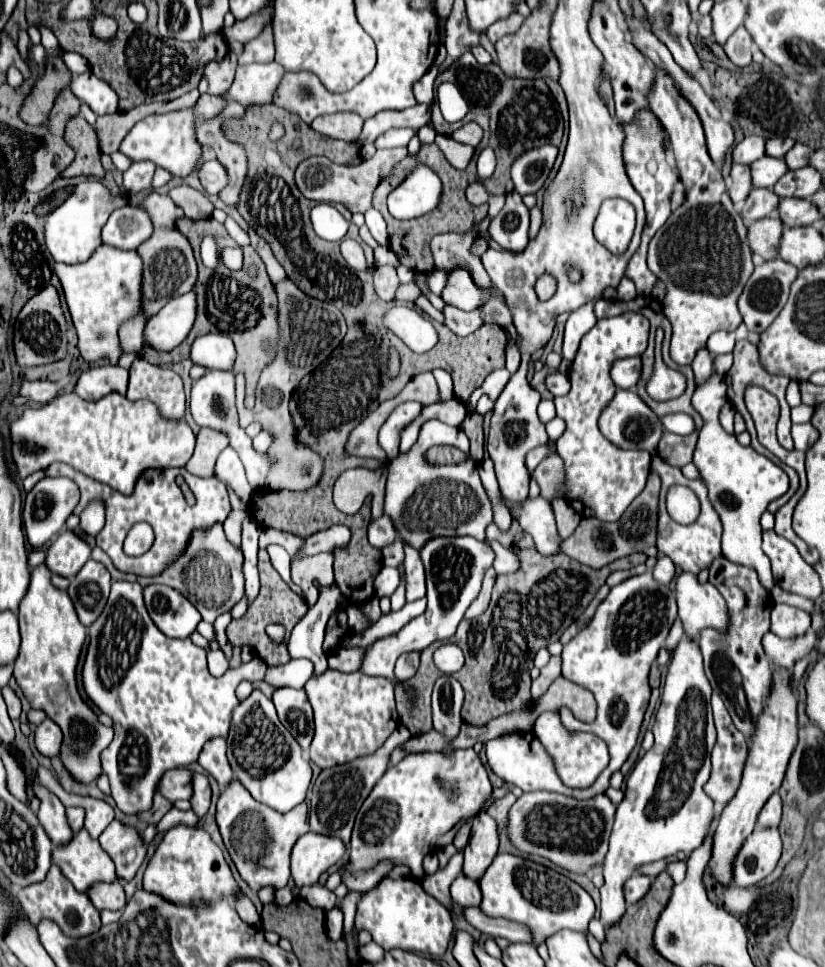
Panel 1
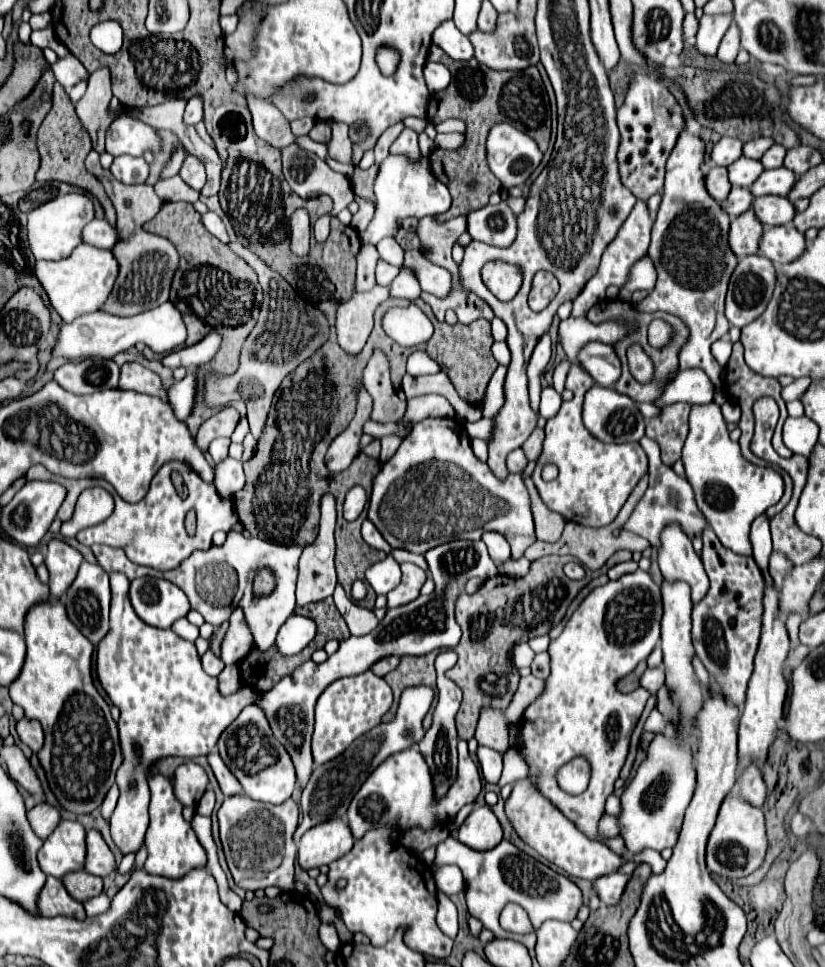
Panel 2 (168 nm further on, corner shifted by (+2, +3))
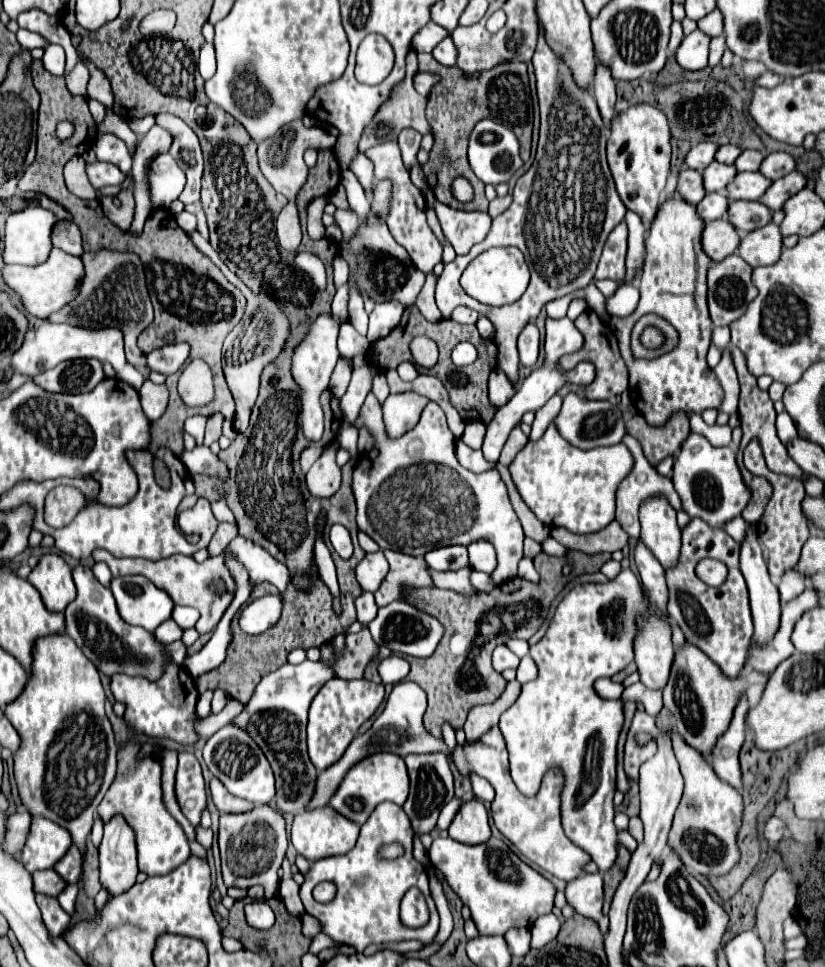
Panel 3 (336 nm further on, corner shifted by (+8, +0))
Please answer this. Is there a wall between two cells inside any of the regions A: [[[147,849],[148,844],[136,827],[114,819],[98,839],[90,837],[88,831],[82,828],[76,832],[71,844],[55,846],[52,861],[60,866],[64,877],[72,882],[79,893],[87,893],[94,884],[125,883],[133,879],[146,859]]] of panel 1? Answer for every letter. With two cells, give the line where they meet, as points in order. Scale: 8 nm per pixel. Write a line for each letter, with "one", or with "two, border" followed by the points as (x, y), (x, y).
A: two, border (97, 839), (100, 846), (114, 862), (115, 870), (122, 881)

